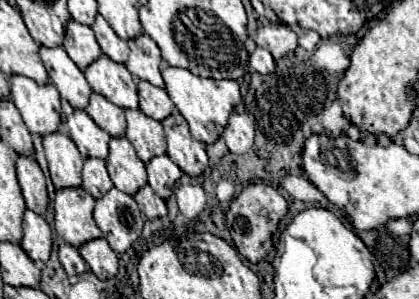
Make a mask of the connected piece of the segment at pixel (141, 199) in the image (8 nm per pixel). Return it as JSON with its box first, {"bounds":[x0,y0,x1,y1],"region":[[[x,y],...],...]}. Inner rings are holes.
{"bounds":[134,185,160,219],"region":[[[144,185],[142,189],[138,189],[138,193],[134,193],[136,203],[140,203],[140,211],[144,211],[144,215],[148,219],[156,219],[160,217],[158,207],[156,207],[156,193],[152,191],[150,185]]]}

